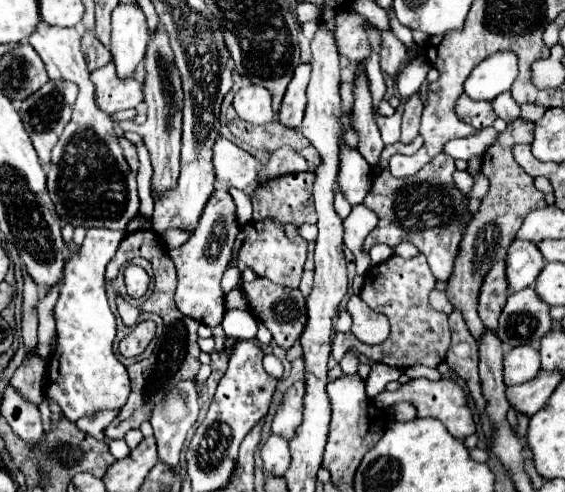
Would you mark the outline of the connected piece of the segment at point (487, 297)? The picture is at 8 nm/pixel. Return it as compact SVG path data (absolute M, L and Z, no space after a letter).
M495 262L487 276L483 278L483 286L479 292L479 316L489 330L497 330L497 318L507 300L507 280L505 280L505 262Z

